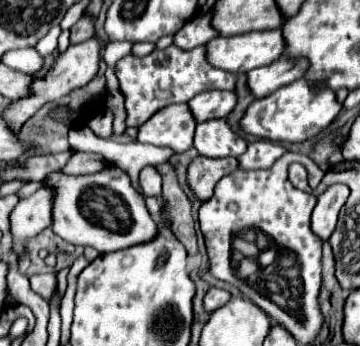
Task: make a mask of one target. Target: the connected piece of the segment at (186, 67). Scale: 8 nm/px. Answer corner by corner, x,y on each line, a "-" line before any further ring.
174,45
152,51
146,57
132,57
126,55
116,65
116,77
120,81
120,91
126,97
126,125
140,127
144,121
148,121
158,109
172,105
172,103
188,103
194,95
210,89
226,89
232,91
236,83
234,73
218,71
206,61
204,47
196,47
192,51
182,51

